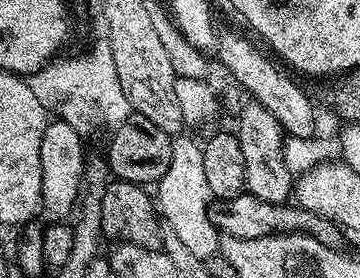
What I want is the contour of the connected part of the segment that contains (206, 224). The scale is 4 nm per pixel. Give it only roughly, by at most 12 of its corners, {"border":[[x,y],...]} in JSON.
{"border":[[173,145],[155,187],[166,222],[193,256],[220,253],[202,146]]}

